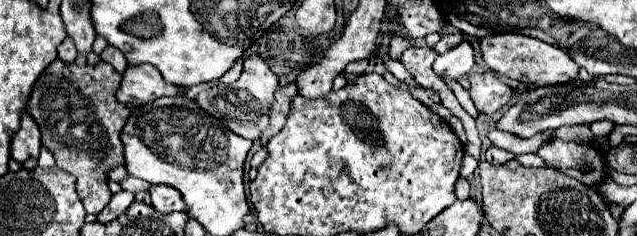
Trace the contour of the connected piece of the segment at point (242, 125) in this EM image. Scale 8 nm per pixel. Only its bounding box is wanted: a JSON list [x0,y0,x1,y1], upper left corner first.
[195,54,279,140]

